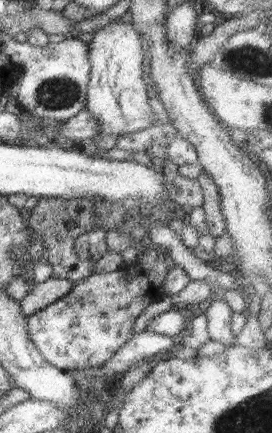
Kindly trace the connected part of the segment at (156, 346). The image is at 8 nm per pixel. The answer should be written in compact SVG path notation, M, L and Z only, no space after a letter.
M139 331L111 357L109 362L97 366L105 370L114 370L122 375L134 364L142 363L143 358L151 356L159 358L167 354L175 344L174 337L163 336L151 331Z

